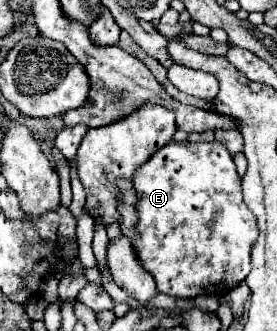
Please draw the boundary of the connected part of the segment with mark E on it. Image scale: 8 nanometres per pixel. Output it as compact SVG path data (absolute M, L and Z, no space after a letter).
M168 142L134 172L132 186L138 194L138 224L132 246L140 264L156 280L158 292L174 298L196 298L202 294L222 296L250 274L250 250L258 238L258 226L254 214L242 200L234 160L220 142Z

